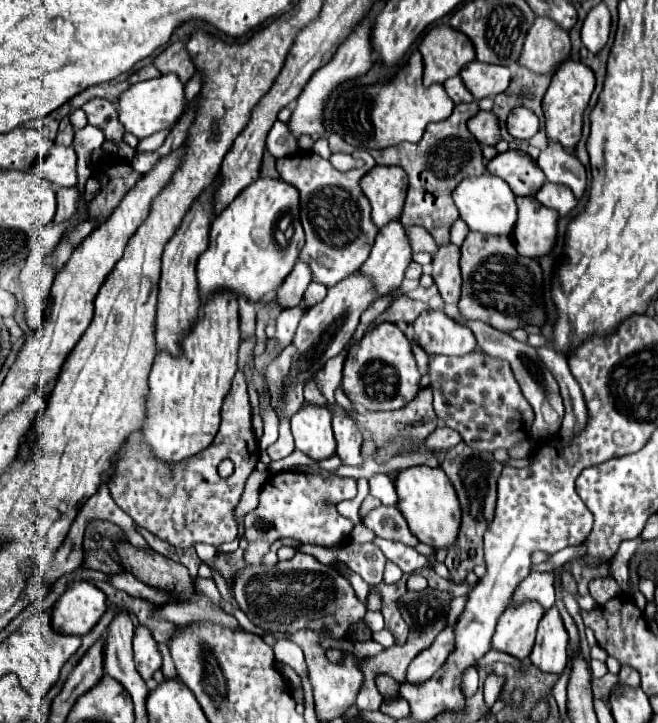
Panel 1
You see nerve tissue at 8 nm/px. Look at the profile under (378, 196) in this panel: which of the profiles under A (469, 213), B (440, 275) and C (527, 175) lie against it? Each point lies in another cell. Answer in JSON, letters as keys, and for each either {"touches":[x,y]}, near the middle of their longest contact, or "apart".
{"A":"apart","B":"apart","C":"apart"}

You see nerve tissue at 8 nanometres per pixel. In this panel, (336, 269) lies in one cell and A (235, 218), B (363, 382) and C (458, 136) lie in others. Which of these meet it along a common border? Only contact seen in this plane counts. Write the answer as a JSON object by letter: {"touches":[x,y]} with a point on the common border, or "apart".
{"A":{"touches":[299,212]},"B":"apart","C":{"touches":[372,156]}}

